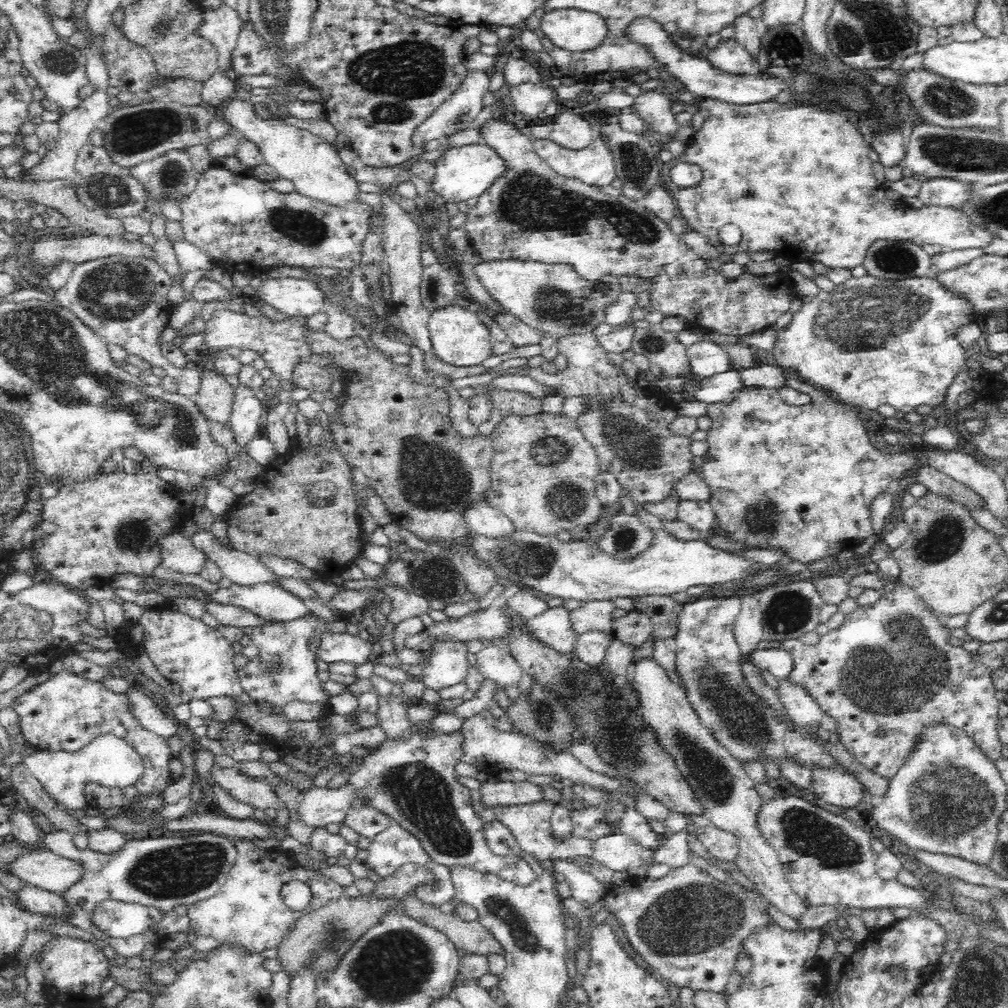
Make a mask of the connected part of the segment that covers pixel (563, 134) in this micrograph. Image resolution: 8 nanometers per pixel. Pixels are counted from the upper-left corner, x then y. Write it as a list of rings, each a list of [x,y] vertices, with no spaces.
[[[565,108],[551,120],[553,129],[550,138],[566,148],[582,149],[596,134],[596,126],[583,112]]]

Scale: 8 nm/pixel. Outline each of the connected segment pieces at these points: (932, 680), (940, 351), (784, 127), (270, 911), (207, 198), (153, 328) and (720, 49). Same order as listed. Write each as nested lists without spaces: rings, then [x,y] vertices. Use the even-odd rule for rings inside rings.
[[[897,582],[873,605],[859,606],[845,615],[841,626],[821,636],[818,644],[806,646],[799,639],[789,639],[780,647],[786,648],[794,659],[794,670],[788,679],[804,685],[825,715],[835,720],[839,740],[846,749],[866,768],[890,778],[915,743],[919,730],[931,722],[950,723],[966,731],[988,758],[996,761],[1002,756],[1003,744],[997,731],[999,701],[995,697],[992,673],[978,655],[963,646],[950,644],[950,636],[952,630],[940,622],[938,613],[912,587]]]
[[[868,274],[860,278],[852,275],[830,292],[820,291],[792,314],[778,328],[772,352],[778,367],[794,370],[798,380],[828,392],[836,402],[856,410],[877,410],[881,405],[890,405],[896,411],[911,414],[922,404],[933,408],[944,404],[954,378],[965,369],[969,358],[969,352],[956,339],[956,330],[973,321],[976,317],[966,300],[948,292],[932,276],[898,281]]]
[[[703,99],[697,105],[702,114],[704,121],[700,129],[692,134],[687,142],[686,149],[680,156],[674,157],[667,164],[661,166],[661,183],[669,190],[669,193],[677,202],[678,215],[683,219],[685,226],[696,230],[704,237],[708,238],[714,246],[716,246],[724,255],[724,258],[731,257],[739,252],[756,252],[770,251],[775,252],[778,256],[785,256],[790,259],[803,258],[808,263],[821,262],[826,268],[844,267],[853,269],[858,265],[862,265],[868,248],[872,246],[876,240],[907,240],[916,246],[924,246],[924,244],[938,244],[943,251],[951,250],[970,250],[970,248],[984,248],[990,241],[994,240],[995,236],[986,232],[982,228],[974,226],[967,217],[967,214],[958,212],[954,207],[943,207],[934,205],[923,205],[919,209],[908,206],[903,200],[888,199],[886,197],[885,188],[878,185],[878,180],[872,172],[872,161],[868,160],[868,152],[870,152],[870,144],[864,142],[864,138],[856,132],[855,121],[846,120],[851,118],[845,111],[830,109],[823,105],[812,105],[808,102],[796,102],[794,100],[786,102],[786,104],[778,104],[777,102],[761,102],[760,104],[750,105],[735,105],[729,102],[720,102],[716,99]],[[680,162],[696,164],[703,172],[703,177],[696,186],[692,188],[682,188],[671,181],[672,168]],[[728,224],[736,224],[741,230],[741,240],[736,245],[725,245],[720,241],[718,236],[719,231],[723,226]]]
[[[247,839],[232,840],[237,847],[238,856],[226,885],[213,898],[188,908],[190,922],[186,928],[195,937],[211,937],[216,946],[238,942],[248,952],[260,954],[268,948],[278,947],[288,934],[288,928],[294,926],[306,914],[324,906],[331,899],[343,896],[342,886],[326,876],[301,867],[288,852],[282,849],[282,852],[260,850]],[[293,881],[304,882],[310,887],[312,894],[308,907],[300,911],[291,910],[284,904],[281,896],[282,888]]]
[[[224,167],[210,168],[204,173],[199,174],[194,190],[191,190],[190,194],[180,197],[179,205],[182,213],[180,223],[185,234],[184,240],[196,246],[206,256],[209,256],[215,266],[222,266],[228,272],[242,272],[247,276],[250,276],[249,272],[254,272],[254,270],[261,271],[276,268],[276,266],[296,266],[296,268],[312,268],[313,266],[316,268],[338,268],[338,270],[350,270],[354,268],[360,262],[361,248],[366,234],[370,232],[370,222],[372,222],[372,212],[374,210],[372,205],[356,199],[343,205],[334,205],[310,198],[305,194],[300,194],[296,190],[293,193],[282,194],[273,190],[268,181],[261,182],[260,179],[253,176],[236,176],[235,173],[226,170]]]
[[[110,256],[76,265],[68,282],[54,291],[54,300],[72,311],[107,342],[139,356],[151,368],[173,368],[162,355],[161,334],[169,326],[174,305],[168,300],[172,276],[154,260],[130,256]]]
[[[734,36],[722,39],[716,48],[706,54],[706,60],[724,74],[750,74],[756,71],[756,60]]]

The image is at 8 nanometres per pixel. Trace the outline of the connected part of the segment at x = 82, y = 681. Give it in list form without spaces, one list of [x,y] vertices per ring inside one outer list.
[[[60,671],[43,683],[17,696],[11,705],[19,716],[19,727],[28,745],[36,750],[75,751],[103,734],[116,735],[128,741],[142,755],[146,770],[142,780],[128,788],[110,788],[98,783],[84,785],[87,806],[104,809],[109,813],[130,808],[146,794],[161,793],[171,782],[170,760],[172,749],[168,741],[155,732],[146,730],[129,710],[126,693],[110,691],[102,681],[90,682],[81,676]]]

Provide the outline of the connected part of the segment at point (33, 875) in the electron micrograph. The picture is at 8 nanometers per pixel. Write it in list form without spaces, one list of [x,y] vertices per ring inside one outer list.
[[[47,849],[25,850],[11,865],[8,874],[17,877],[25,885],[63,894],[83,880],[85,865]]]

